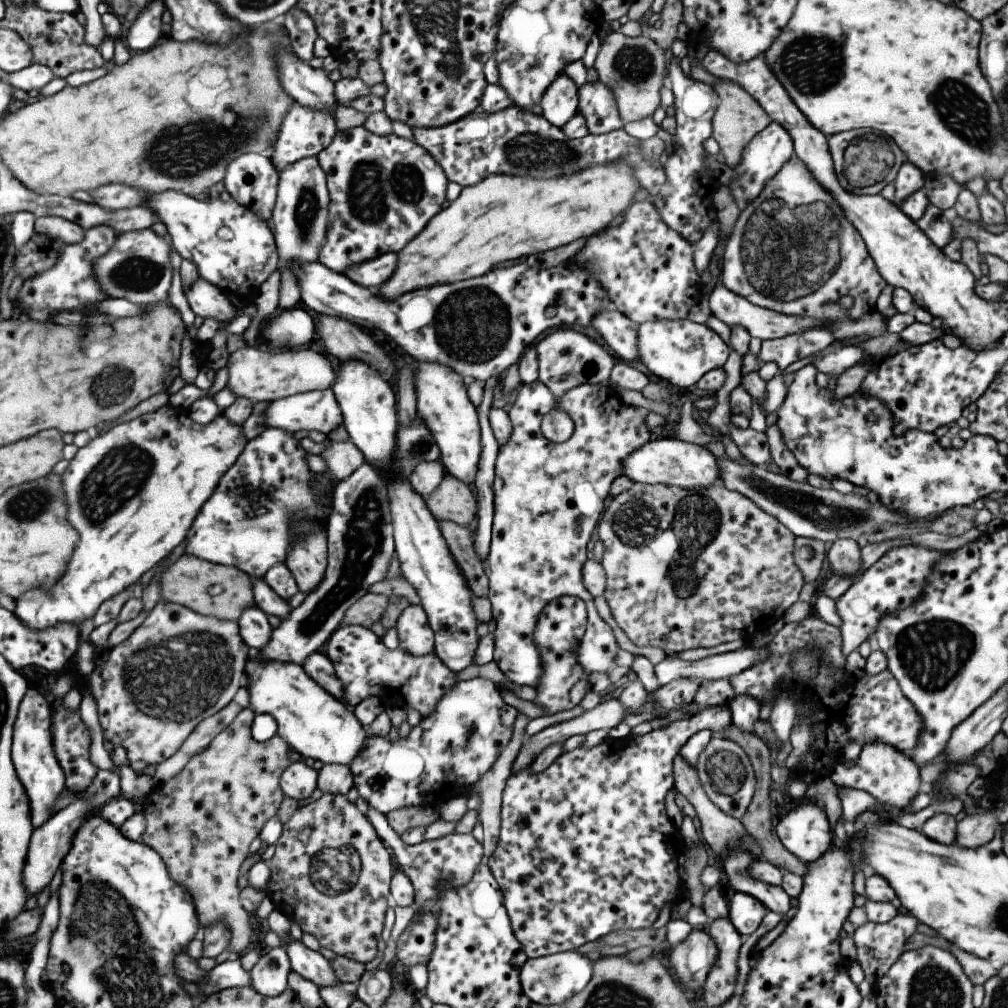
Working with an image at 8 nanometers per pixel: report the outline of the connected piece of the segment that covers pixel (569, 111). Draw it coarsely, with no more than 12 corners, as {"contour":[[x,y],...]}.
{"contour":[[562,72],[540,99],[558,128],[579,112],[578,86]]}

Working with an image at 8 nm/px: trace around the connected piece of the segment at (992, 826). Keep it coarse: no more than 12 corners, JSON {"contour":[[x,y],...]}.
{"contour":[[991,807],[967,814],[955,842],[978,848],[994,838],[998,818]]}

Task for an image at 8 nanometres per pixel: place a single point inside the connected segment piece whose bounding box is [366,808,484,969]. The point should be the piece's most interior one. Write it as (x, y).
(453, 859)

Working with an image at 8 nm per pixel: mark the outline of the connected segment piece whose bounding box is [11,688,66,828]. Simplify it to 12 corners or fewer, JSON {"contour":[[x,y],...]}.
{"contour":[[35,689],[22,697],[11,759],[34,828],[50,818],[66,775],[53,753],[54,712]]}

